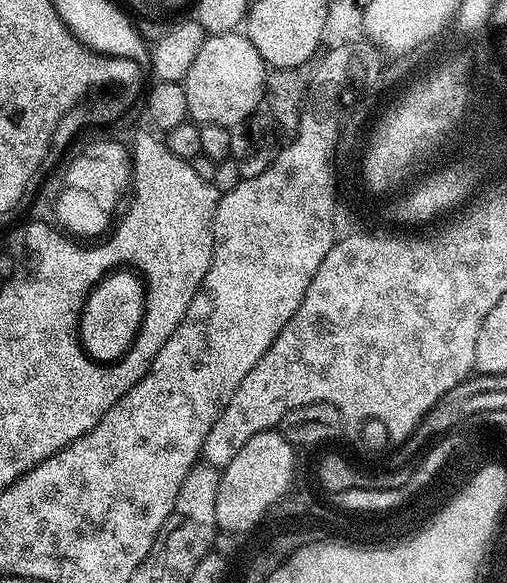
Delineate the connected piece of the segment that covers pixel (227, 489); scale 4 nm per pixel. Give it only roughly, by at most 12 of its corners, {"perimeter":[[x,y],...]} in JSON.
{"perimeter":[[259,433],[223,466],[216,524],[248,534],[291,473],[293,445]]}

